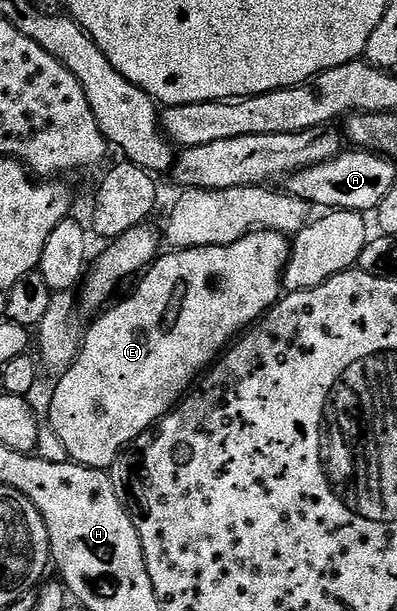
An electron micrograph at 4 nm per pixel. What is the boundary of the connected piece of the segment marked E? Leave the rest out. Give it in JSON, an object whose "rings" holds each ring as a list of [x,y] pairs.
{"rings":[[[258,231],[251,232],[238,242],[222,246],[215,254],[190,254],[181,256],[179,251],[171,253],[171,260],[157,259],[139,277],[140,285],[133,296],[125,298],[121,304],[113,303],[103,314],[97,315],[92,324],[82,336],[80,352],[71,366],[59,377],[56,389],[52,392],[52,405],[48,408],[47,423],[56,432],[62,446],[68,451],[68,459],[73,464],[81,464],[87,468],[111,469],[116,457],[125,451],[124,447],[131,445],[143,432],[148,431],[160,419],[167,416],[173,408],[179,405],[182,397],[197,383],[198,377],[243,333],[252,327],[282,295],[284,265],[288,262],[290,251],[289,241],[280,232]]]}

